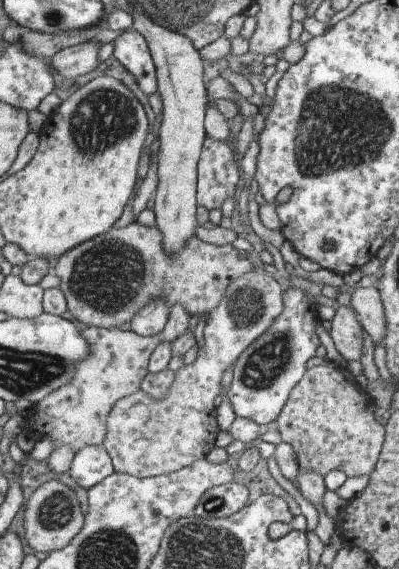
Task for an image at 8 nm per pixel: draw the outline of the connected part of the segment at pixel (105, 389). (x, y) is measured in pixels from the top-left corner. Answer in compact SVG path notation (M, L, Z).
M182 305L169 307L168 319L162 331L150 337L138 337L132 330L122 331L117 327L110 329L92 326L79 326L78 333L86 339L90 355L76 363L74 377L68 385L50 391L40 401L22 414L22 430L38 441L48 437L52 441L52 451L70 447L75 454L88 445L102 446L106 427L106 415L118 399L128 397L139 390L142 378L147 374L147 365L152 351L162 341L173 344L186 331L190 323L188 313Z

